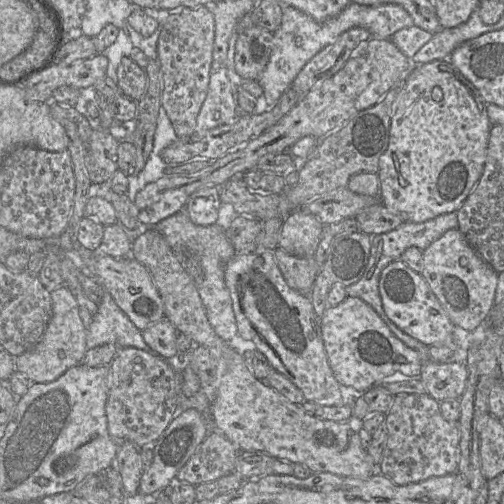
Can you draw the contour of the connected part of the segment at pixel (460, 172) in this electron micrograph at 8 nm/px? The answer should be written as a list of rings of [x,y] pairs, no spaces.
[[[450,57],[414,65],[403,83],[392,113],[389,143],[380,157],[379,199],[404,222],[423,223],[456,212],[479,182],[487,156],[491,123],[485,101],[450,60]]]

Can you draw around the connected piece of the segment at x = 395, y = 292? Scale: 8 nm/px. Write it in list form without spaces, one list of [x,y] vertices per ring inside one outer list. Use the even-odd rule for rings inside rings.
[[[402,260],[391,262],[381,272],[379,294],[386,316],[407,335],[426,346],[442,345],[451,339],[454,325],[446,311],[422,275],[414,272]]]

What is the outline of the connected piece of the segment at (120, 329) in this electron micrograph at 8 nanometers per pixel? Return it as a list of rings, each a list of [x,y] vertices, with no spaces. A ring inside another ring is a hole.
[[[108,291],[97,303],[98,311],[86,328],[87,349],[103,344],[115,344],[118,348],[135,347],[152,354],[154,352],[144,341],[140,331],[119,308]]]

